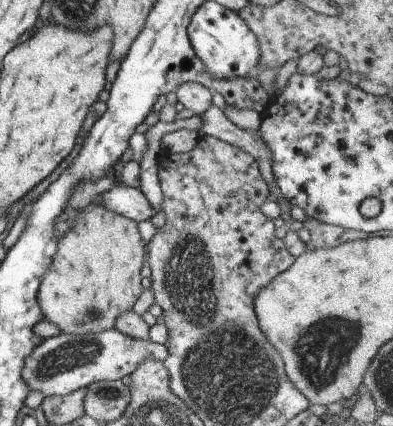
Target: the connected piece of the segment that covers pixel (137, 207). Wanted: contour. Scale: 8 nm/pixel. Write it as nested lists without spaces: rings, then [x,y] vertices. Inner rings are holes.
[[[114,185],[110,190],[101,192],[98,204],[110,212],[116,212],[137,223],[140,220],[150,220],[156,214],[139,189],[129,186]]]

